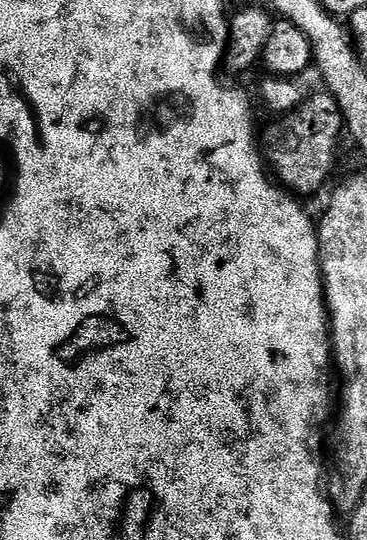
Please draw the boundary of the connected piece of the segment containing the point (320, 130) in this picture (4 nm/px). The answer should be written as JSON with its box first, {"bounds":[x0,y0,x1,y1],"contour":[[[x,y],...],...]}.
{"bounds":[261,91,345,199],"contour":[[[326,91],[315,93],[312,97],[310,94],[297,109],[276,121],[279,122],[269,126],[267,134],[261,137],[266,164],[284,189],[308,199],[330,179],[335,160],[339,157],[339,140],[345,137],[345,122],[337,99]]]}

